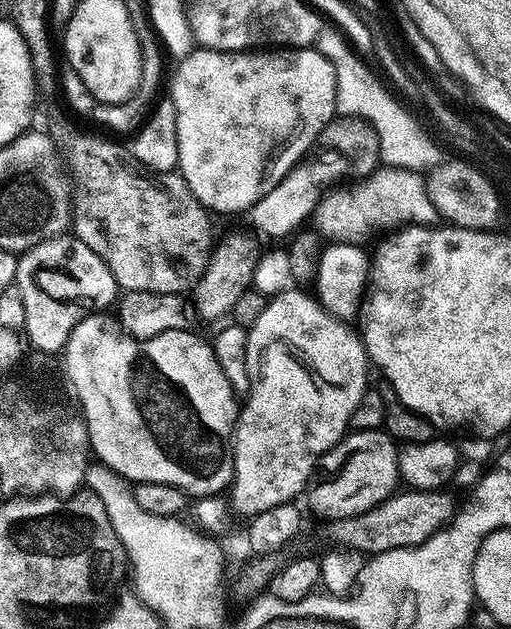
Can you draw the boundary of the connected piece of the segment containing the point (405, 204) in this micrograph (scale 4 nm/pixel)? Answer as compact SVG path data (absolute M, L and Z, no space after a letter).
M382 165L358 184L360 185L352 189L340 187L327 192L329 197L336 197L336 209L332 211L332 215L340 209L340 213L344 213L340 217L348 221L342 223L340 235L330 233L327 240L360 245L365 242L364 239L372 229L382 227L382 230L386 231L405 223L432 225L437 222L438 212L430 201L427 180L421 172Z

